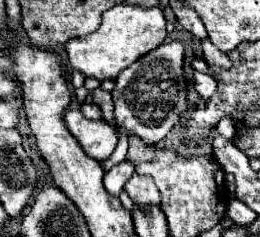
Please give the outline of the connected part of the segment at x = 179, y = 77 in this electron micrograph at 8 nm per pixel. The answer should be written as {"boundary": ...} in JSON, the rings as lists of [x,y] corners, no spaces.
{"boundary":[[[169,40],[169,42],[163,42],[161,46],[157,46],[155,50],[147,52],[145,56],[141,56],[135,64],[131,64],[125,72],[121,72],[117,76],[115,88],[113,88],[111,94],[113,94],[113,104],[115,104],[115,120],[117,120],[117,126],[121,128],[121,134],[119,134],[119,144],[117,144],[115,152],[107,160],[99,162],[103,170],[109,170],[109,166],[115,166],[115,164],[125,160],[127,136],[129,134],[137,134],[139,138],[145,138],[145,142],[159,142],[177,124],[181,124],[183,114],[187,114],[187,110],[189,110],[189,104],[187,104],[187,80],[185,80],[183,62],[185,62],[185,44],[181,40]]]}

